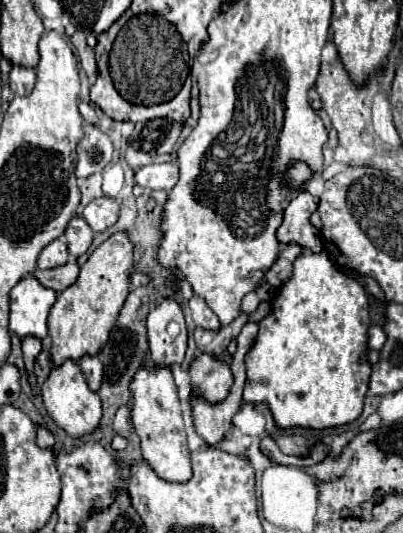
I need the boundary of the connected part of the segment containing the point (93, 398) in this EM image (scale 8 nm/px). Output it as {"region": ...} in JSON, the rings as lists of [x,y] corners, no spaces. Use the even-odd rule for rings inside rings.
{"region":[[[65,360],[61,366],[55,366],[49,372],[49,376],[41,388],[41,394],[43,394],[43,404],[45,404],[47,412],[51,414],[51,418],[55,420],[55,424],[61,426],[71,436],[77,438],[77,436],[89,434],[97,428],[97,424],[101,420],[101,400],[99,400],[99,394],[87,386],[87,380],[77,362]]]}

